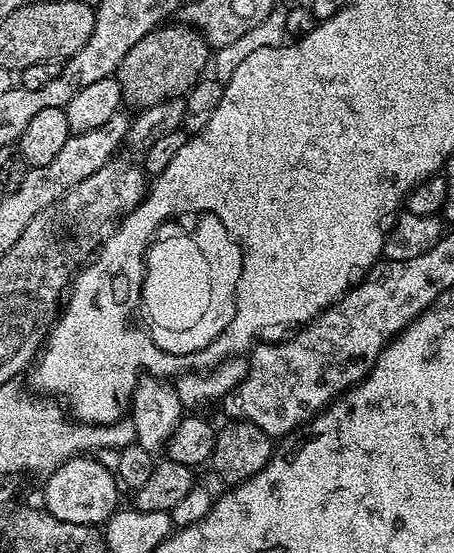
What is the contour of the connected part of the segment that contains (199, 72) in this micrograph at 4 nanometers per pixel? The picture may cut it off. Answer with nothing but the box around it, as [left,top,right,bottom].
[114,25,210,109]

